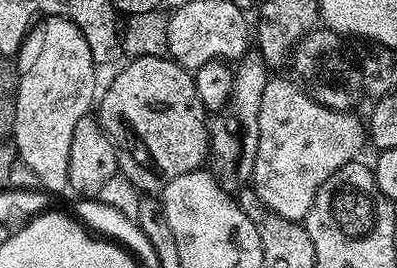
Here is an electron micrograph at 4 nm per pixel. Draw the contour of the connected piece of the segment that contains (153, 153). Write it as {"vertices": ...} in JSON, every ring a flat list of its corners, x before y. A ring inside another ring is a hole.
{"vertices":[[138,56,129,59,120,70,121,72,109,82,108,89,105,92,103,89,102,95,99,97,98,119,100,122,112,124,112,112,114,112,114,120,124,120,126,132,132,134,132,138,146,152,144,160,138,160,134,154,130,154,130,156,136,164,148,164,148,166,144,166,148,176,134,176,130,170,130,178,127,183,131,185,134,178,144,180,144,178,158,176,158,174,169,176,173,180,178,178,178,174,190,174,197,171,208,158,208,120,204,104,198,98,193,73,168,56]]}

